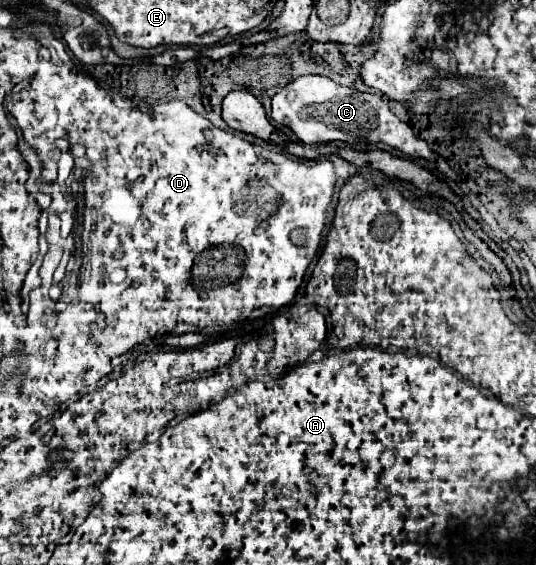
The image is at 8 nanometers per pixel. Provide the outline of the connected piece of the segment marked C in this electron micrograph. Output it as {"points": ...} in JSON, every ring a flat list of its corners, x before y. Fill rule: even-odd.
{"points":[[301,76,287,84,273,96,271,118,291,128,303,144,385,144,405,152,407,156,435,162,435,154,429,144,425,140,419,140,413,130,389,110,381,96,341,86,327,76]]}

